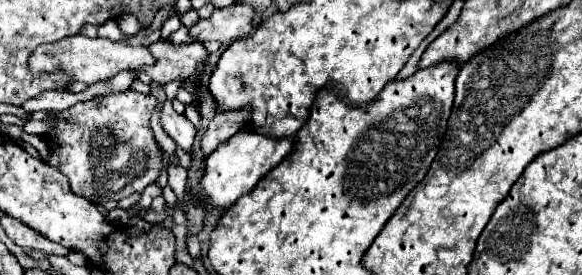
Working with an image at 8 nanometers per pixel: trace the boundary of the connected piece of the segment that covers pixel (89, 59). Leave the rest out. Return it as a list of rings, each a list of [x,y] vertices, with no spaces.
[[[73,35],[71,39],[59,39],[59,43],[43,43],[43,47],[37,47],[31,53],[31,59],[27,65],[31,67],[31,73],[43,73],[43,71],[67,71],[73,81],[83,81],[87,85],[93,85],[97,81],[111,79],[123,69],[129,69],[133,73],[141,73],[141,67],[153,65],[153,57],[145,47],[131,47],[121,41],[111,39],[89,39],[83,35]]]

